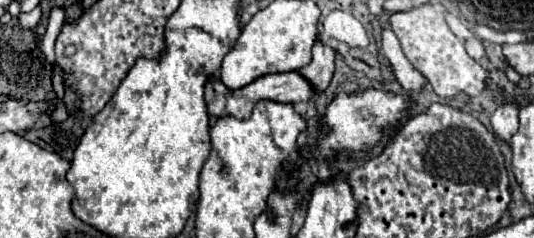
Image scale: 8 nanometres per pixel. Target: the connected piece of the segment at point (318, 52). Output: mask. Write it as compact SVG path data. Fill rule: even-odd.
M318 39L312 47L312 63L306 65L304 69L300 69L300 73L306 79L310 79L310 83L314 85L316 91L324 91L336 69L334 59L336 59L336 51Z

